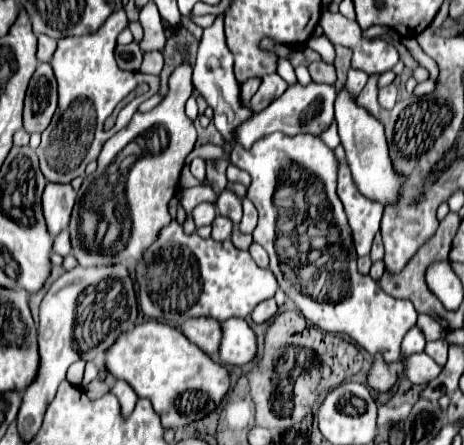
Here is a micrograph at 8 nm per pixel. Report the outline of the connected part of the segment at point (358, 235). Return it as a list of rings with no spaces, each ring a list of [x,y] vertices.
[[[341,146],[335,150],[335,154],[337,154],[337,160],[339,160],[337,194],[339,194],[339,198],[345,206],[345,214],[349,218],[349,226],[353,230],[353,242],[355,242],[357,254],[367,256],[369,250],[371,250],[373,236],[379,230],[383,208],[377,202],[371,202],[371,200],[367,200],[365,196],[359,194],[359,190],[353,184],[353,178],[349,174],[345,154],[343,154]]]

